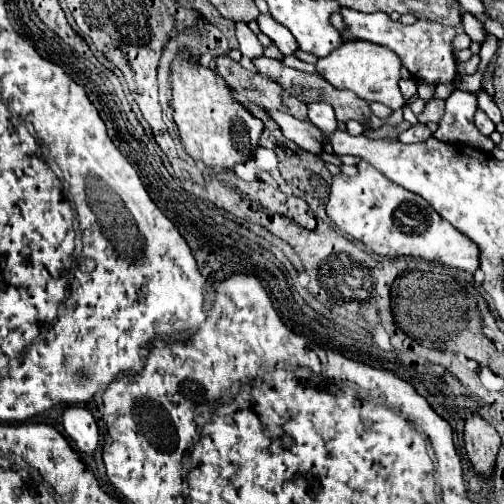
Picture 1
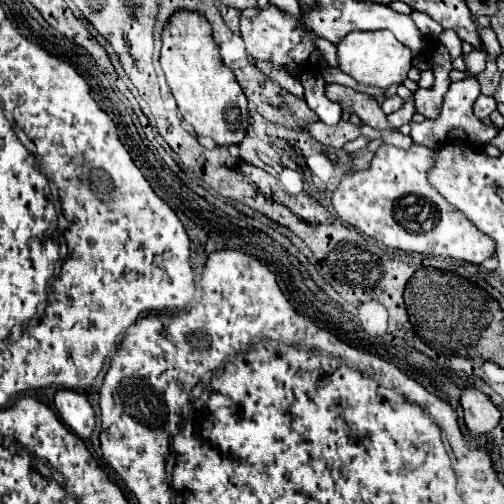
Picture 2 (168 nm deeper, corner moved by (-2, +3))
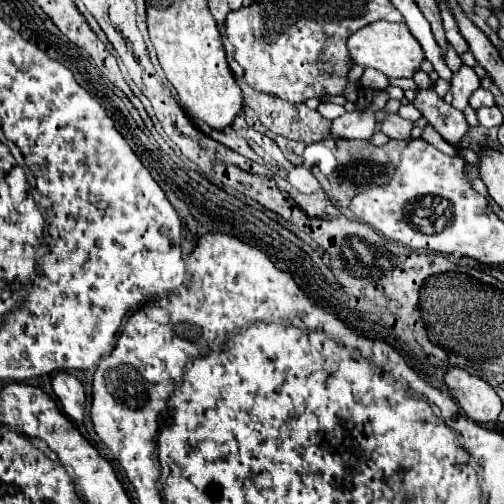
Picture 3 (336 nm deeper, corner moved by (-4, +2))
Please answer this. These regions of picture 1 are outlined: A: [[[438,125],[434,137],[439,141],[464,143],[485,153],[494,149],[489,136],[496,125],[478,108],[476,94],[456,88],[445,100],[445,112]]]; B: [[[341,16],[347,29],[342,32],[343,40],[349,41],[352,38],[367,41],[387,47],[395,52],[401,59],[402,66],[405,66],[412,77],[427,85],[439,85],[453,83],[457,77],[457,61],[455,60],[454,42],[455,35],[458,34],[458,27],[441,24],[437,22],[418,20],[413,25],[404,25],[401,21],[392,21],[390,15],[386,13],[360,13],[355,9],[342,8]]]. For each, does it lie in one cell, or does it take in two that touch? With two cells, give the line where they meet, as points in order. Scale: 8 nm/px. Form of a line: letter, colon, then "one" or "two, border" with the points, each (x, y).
A: two, border (478, 108), (474, 113), (473, 123), (488, 138)
B: one

